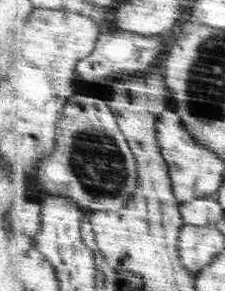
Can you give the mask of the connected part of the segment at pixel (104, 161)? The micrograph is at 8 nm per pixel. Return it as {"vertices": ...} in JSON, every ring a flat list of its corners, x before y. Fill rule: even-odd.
{"vertices":[[79,92,70,99,66,106,65,114,59,120,59,152,51,158,43,160,37,168,33,182,51,194,69,196,79,204,87,204,87,208,99,211,115,211,127,208,130,199,134,198,139,186,139,164,130,142,117,121,115,112,109,108,107,100,92,96,88,92]]}

